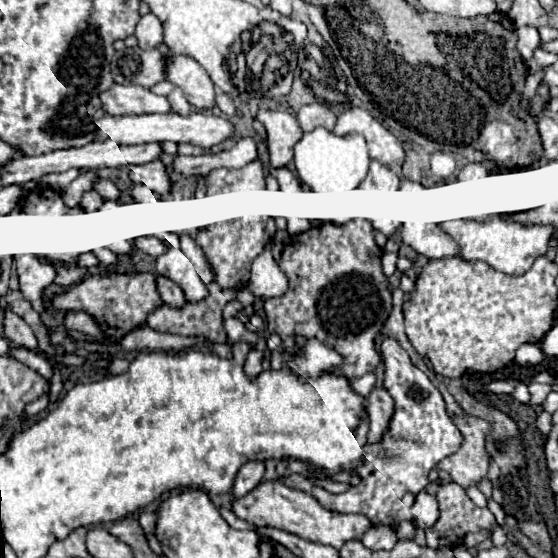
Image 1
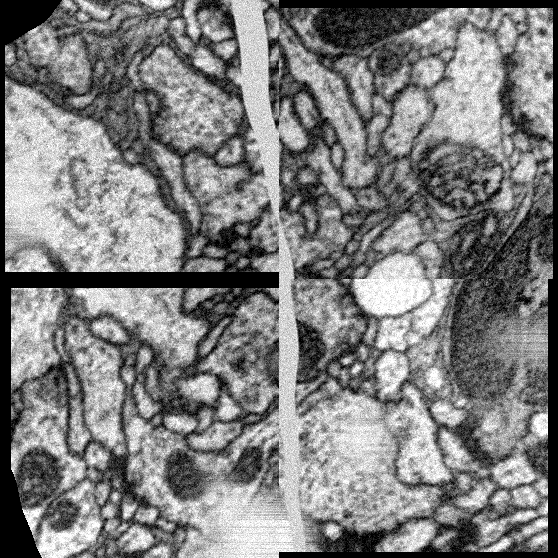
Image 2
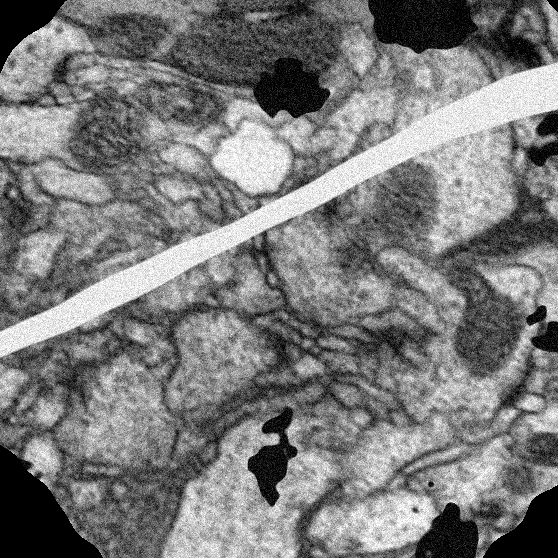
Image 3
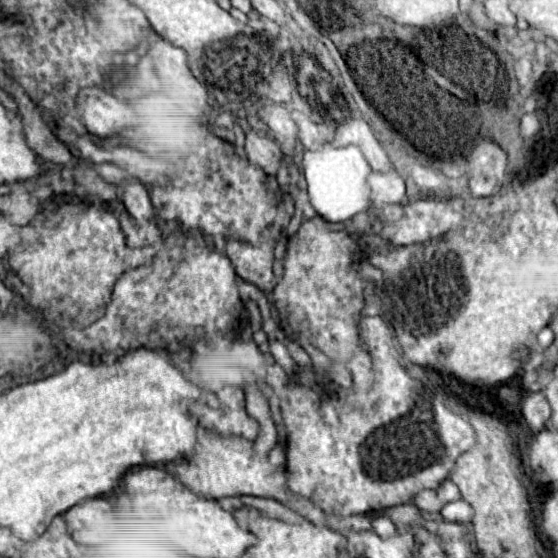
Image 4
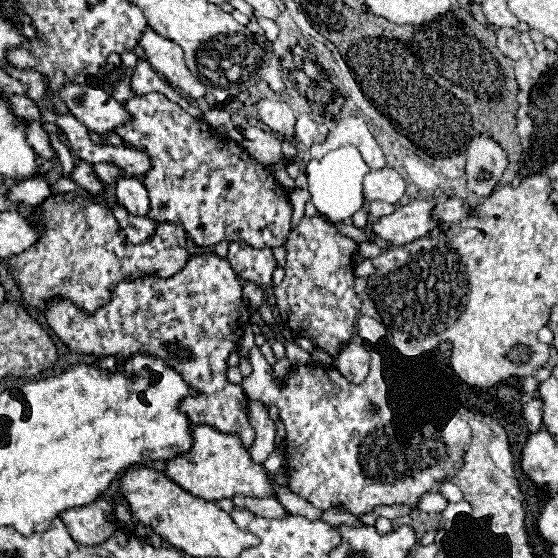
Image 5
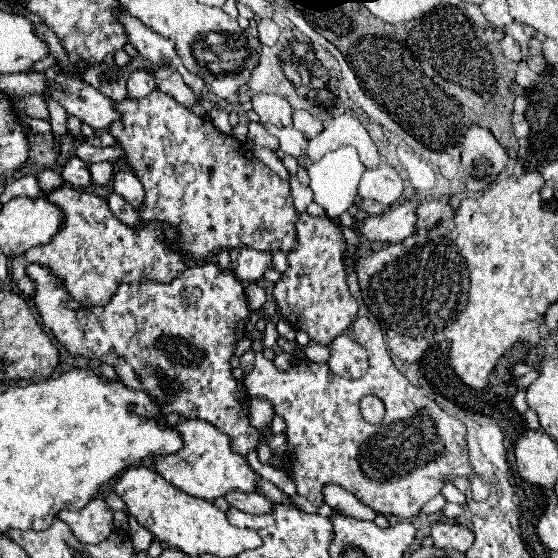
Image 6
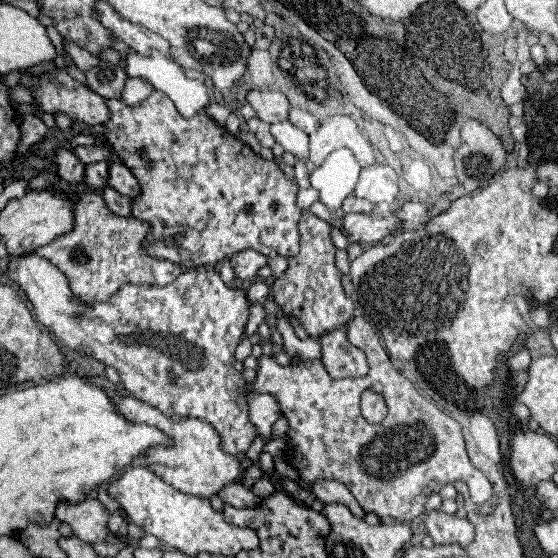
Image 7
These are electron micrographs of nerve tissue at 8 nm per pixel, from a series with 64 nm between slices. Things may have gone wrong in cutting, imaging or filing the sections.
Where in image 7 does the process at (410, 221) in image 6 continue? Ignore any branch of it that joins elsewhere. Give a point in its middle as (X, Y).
(360, 228)

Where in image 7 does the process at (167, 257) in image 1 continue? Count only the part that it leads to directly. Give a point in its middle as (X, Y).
(120, 177)

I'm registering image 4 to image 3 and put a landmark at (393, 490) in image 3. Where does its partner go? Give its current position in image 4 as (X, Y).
(224, 505)

